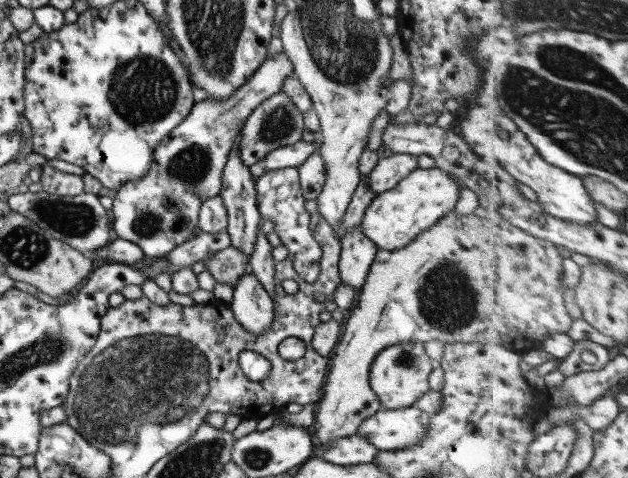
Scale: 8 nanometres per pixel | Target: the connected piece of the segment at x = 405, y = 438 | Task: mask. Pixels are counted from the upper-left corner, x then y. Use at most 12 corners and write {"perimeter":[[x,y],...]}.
{"perimeter":[[381,409],[357,433],[379,450],[409,448],[430,415]]}

